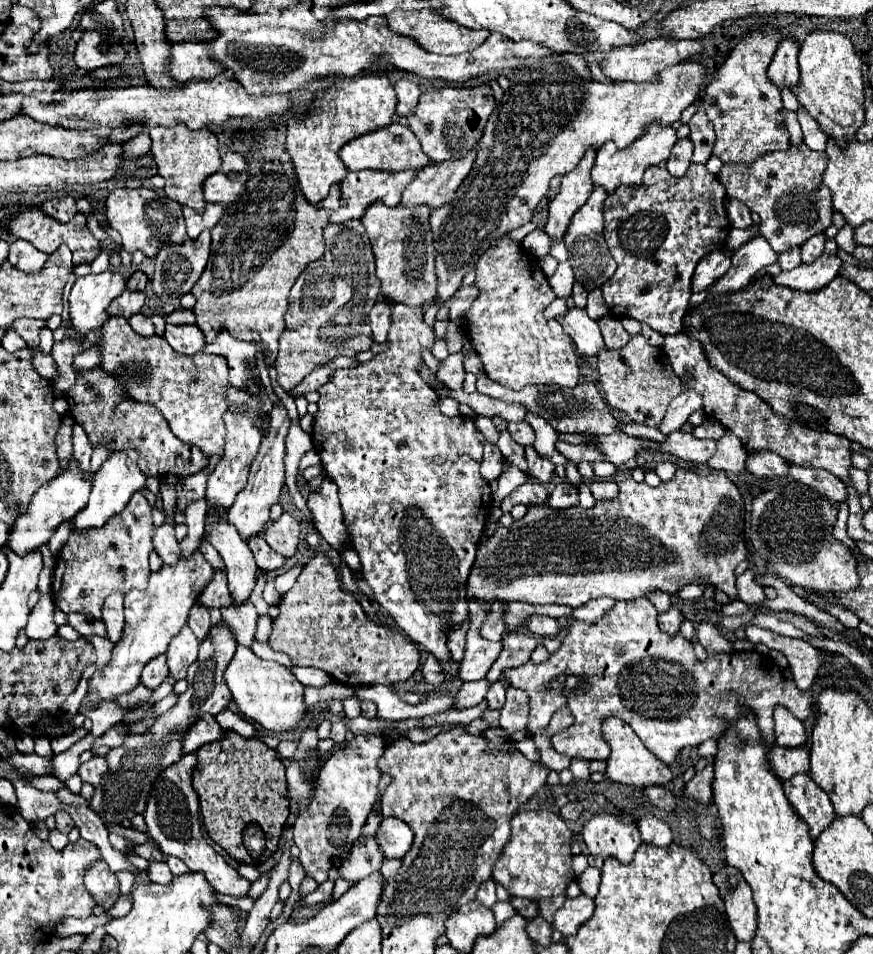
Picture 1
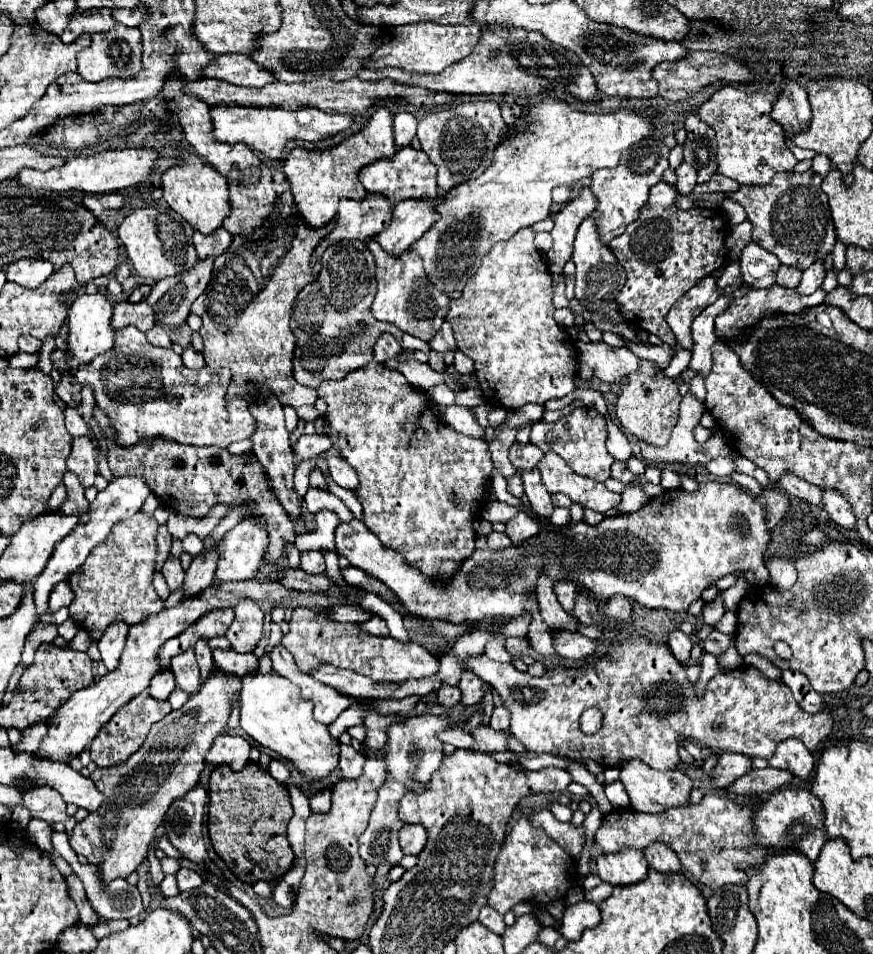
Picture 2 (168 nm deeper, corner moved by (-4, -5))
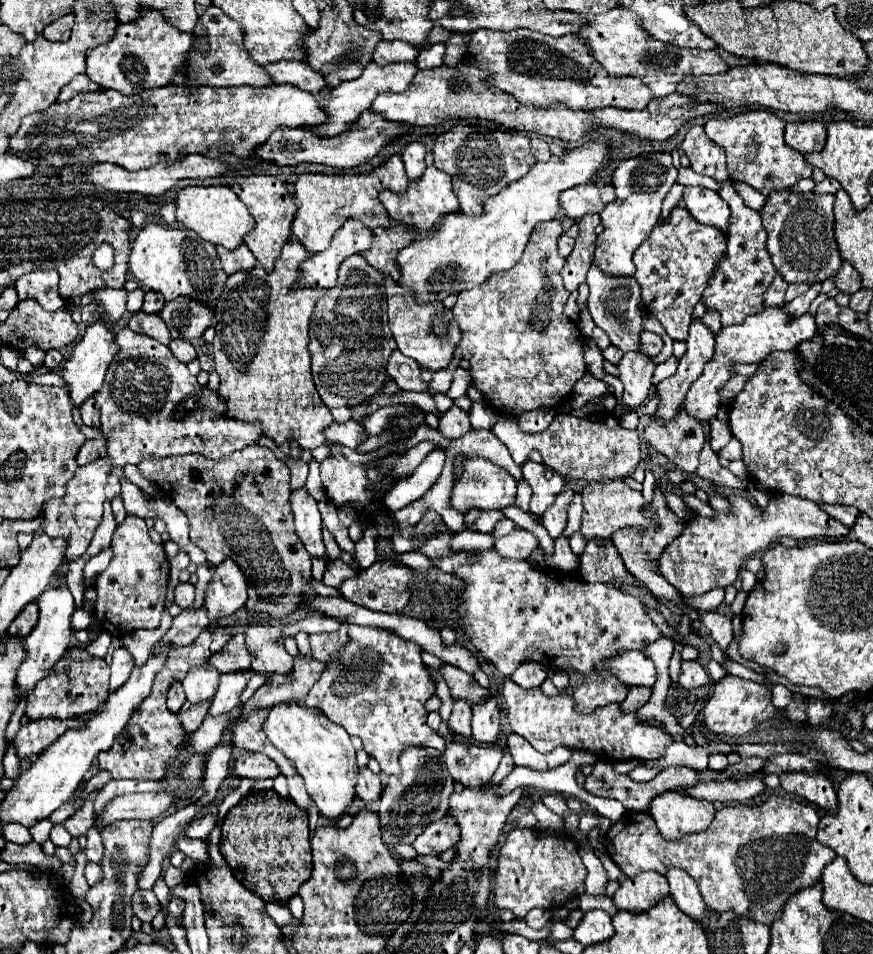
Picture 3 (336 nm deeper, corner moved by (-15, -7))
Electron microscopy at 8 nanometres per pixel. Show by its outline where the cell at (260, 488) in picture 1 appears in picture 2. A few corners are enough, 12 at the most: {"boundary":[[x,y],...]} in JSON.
{"boundary":[[240,520],[218,544],[216,586],[252,580],[268,534]]}

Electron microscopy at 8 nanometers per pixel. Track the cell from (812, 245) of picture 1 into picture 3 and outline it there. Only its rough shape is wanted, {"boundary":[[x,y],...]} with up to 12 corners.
{"boundary":[[821,284],[785,304],[791,316],[801,316],[821,294]]}

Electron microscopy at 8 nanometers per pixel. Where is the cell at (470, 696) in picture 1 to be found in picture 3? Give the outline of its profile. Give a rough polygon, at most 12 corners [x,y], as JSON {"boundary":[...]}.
{"boundary":[[405,748],[379,800],[387,848],[449,810],[453,778],[433,748]]}

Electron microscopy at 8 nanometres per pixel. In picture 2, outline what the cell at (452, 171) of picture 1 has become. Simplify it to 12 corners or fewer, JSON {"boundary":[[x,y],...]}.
{"boundary":[[436,198],[398,202],[376,236],[398,258],[436,222]]}

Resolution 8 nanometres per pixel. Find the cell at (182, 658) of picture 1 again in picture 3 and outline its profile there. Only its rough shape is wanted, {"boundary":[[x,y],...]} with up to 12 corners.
{"boundary":[[209,664],[183,680],[191,704],[213,698],[219,672]]}

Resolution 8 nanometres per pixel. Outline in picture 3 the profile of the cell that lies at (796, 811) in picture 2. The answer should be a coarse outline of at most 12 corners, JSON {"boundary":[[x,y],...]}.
{"boundary":[[787,794],[727,804],[663,840],[625,812],[605,848],[625,876],[695,878],[711,910],[771,924],[835,858],[819,810]]}

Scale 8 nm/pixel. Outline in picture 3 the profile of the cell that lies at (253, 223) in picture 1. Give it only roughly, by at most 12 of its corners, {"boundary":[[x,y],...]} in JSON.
{"boundary":[[289,240],[273,272],[227,278],[213,356],[227,416],[277,444],[329,443],[309,318],[293,288],[313,252]]}

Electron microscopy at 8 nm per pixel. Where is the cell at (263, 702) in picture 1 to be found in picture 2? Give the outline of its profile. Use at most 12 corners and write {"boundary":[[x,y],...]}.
{"boundary":[[246,674],[240,726],[308,784],[340,742],[278,674]]}

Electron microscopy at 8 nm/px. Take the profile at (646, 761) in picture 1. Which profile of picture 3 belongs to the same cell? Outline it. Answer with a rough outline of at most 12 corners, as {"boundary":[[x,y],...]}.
{"boundary":[[671,790],[649,814],[667,840],[705,830],[715,816],[707,800]]}

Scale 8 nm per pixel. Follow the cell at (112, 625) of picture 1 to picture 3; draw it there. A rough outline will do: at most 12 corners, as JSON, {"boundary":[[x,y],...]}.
{"boundary":[[125,646],[113,652],[111,690],[127,682],[135,662]]}

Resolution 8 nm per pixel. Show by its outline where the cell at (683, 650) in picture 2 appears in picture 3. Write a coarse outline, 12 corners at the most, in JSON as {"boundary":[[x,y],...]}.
{"boundary":[[681,660],[679,686],[685,690],[709,684],[705,668]]}

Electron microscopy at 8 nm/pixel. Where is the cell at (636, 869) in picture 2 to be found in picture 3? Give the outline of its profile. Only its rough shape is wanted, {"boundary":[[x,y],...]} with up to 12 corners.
{"boundary":[[663,874],[625,878],[613,896],[619,910],[643,912],[669,894]]}

